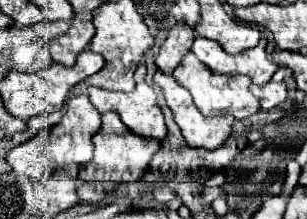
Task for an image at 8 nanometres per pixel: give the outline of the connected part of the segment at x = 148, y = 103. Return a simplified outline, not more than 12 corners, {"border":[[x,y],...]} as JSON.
{"border":[[145,64],[135,72],[133,92],[89,88],[99,114],[117,112],[131,132],[167,136]]}

